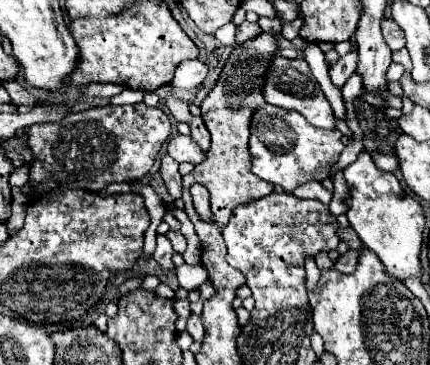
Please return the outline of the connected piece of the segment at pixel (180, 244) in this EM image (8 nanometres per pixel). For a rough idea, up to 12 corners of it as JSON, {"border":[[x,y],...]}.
{"border":[[169,230],[165,236],[171,240],[175,252],[185,252],[187,240],[181,232]]}

